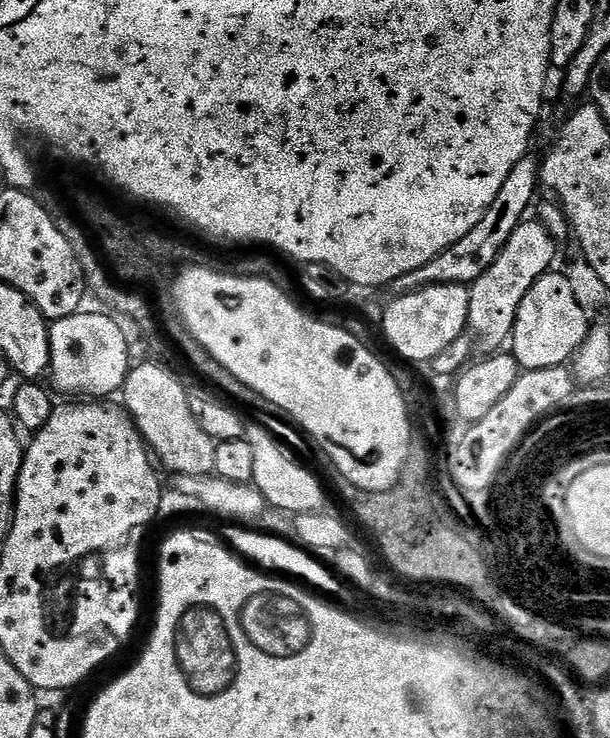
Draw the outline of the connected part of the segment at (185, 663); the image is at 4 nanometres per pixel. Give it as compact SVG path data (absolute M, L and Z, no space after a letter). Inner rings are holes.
M188 604L180 616L176 616L176 624L172 624L172 632L168 632L168 656L172 656L172 668L180 672L180 680L184 680L184 688L192 692L192 696L200 696L200 700L220 700L220 696L228 696L232 688L236 688L236 680L240 680L240 656L232 652L232 644L224 640L224 628L220 628L220 620L212 616L212 612L204 612L204 604ZM206 618L206 632L202 628L202 620Z

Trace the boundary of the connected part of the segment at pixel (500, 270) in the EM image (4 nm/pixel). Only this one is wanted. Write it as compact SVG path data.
M525 218L510 234L506 246L494 258L494 266L482 274L468 288L470 306L468 307L467 331L474 334L474 348L480 354L495 354L511 341L512 327L518 314L522 298L553 267L556 260L558 242L550 235L547 226L537 218Z

